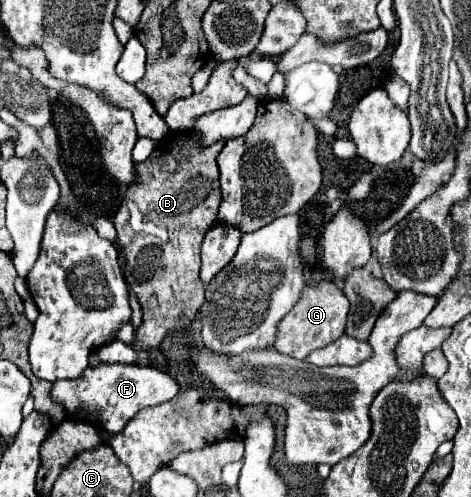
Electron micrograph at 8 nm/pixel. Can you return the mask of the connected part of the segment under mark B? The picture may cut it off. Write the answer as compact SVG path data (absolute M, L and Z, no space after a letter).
M190 131L180 133L176 137L176 145L168 145L168 137L162 139L146 161L136 163L138 181L126 191L126 197L114 217L114 227L118 233L116 249L126 255L124 279L142 307L142 323L136 329L132 343L132 349L138 355L138 365L142 367L152 365L148 359L150 353L160 349L160 343L168 333L186 331L202 307L204 283L200 281L200 245L206 231L214 225L214 213L218 211L218 201L222 201L222 195L218 193L216 165L216 157L222 147L224 141L218 141L218 145L212 145L210 149L198 149L198 145L194 145L194 137L190 137Z

